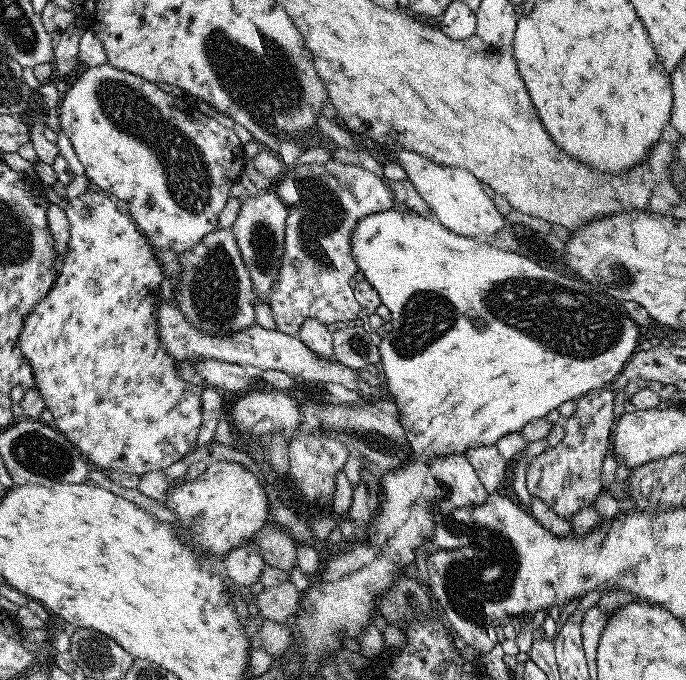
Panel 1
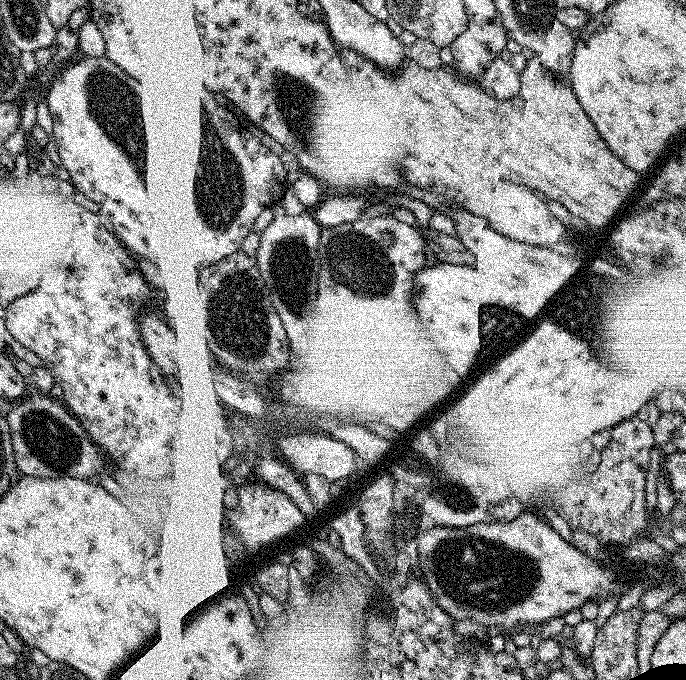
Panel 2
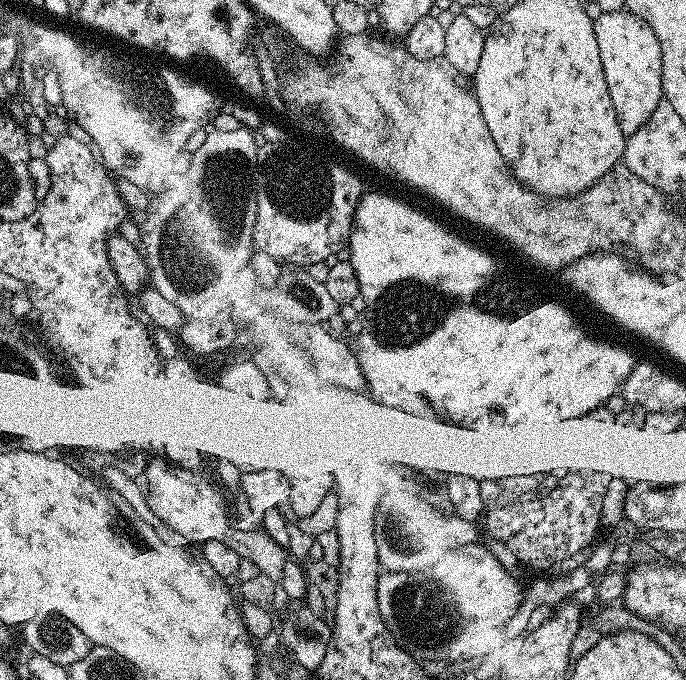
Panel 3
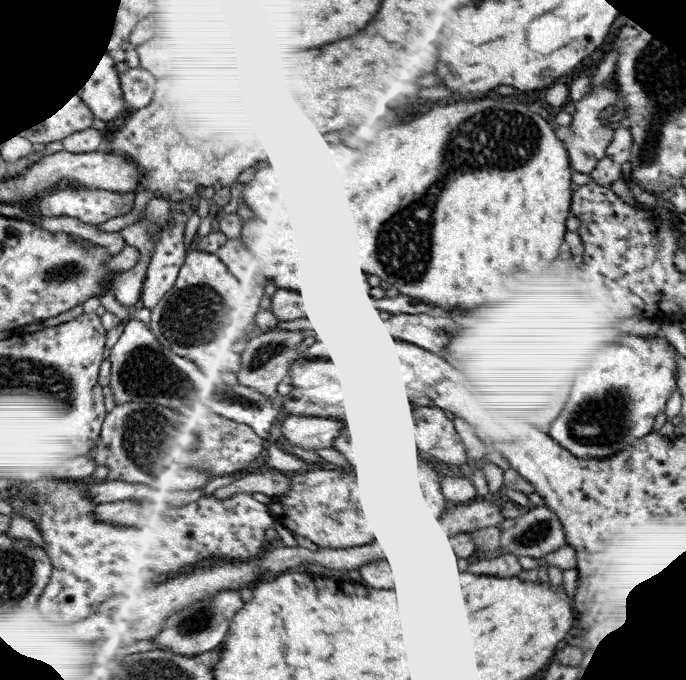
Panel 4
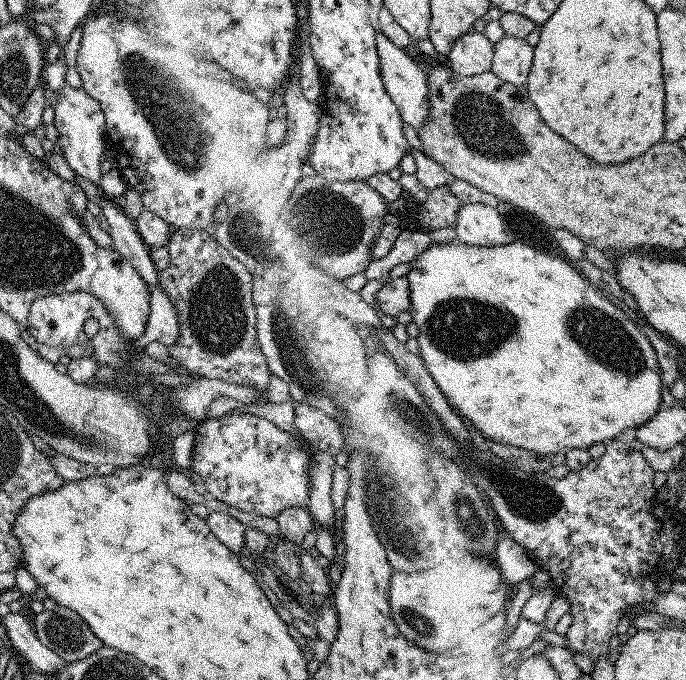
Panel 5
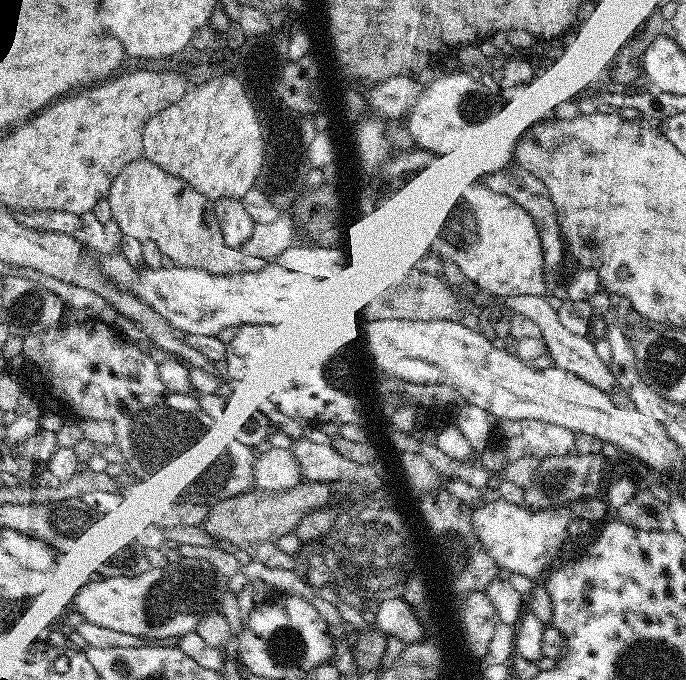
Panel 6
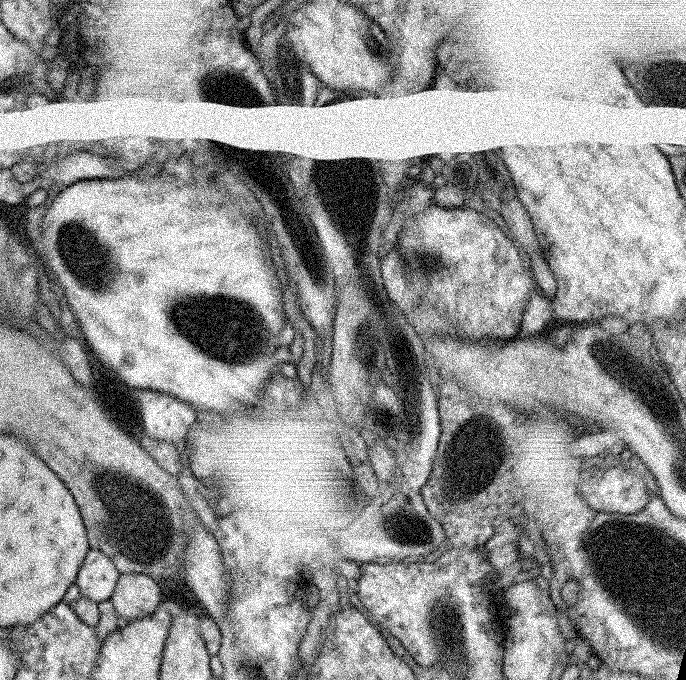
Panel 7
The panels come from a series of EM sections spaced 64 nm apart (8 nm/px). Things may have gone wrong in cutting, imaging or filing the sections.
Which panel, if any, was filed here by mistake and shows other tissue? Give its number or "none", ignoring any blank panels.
6

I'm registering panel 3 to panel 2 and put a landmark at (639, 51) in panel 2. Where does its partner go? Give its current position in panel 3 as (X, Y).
(542, 53)

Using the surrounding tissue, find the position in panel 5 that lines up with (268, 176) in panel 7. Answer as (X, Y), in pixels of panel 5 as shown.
(488, 474)

